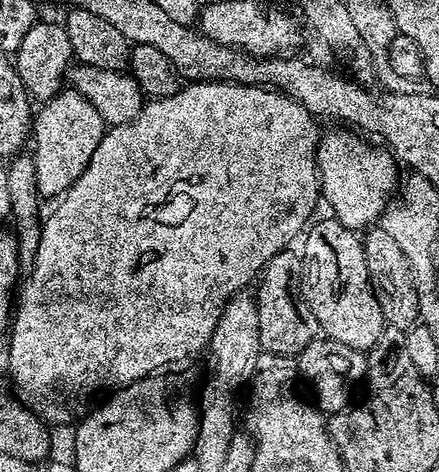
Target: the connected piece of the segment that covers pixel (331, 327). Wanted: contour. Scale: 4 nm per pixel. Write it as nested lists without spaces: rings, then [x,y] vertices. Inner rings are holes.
[[[334,218],[327,219],[317,219],[302,236],[304,297],[327,339],[367,353],[376,345],[386,325],[366,270],[364,242],[353,229],[342,226]]]

